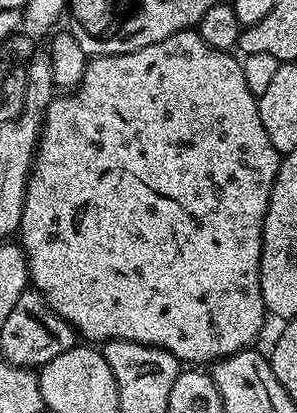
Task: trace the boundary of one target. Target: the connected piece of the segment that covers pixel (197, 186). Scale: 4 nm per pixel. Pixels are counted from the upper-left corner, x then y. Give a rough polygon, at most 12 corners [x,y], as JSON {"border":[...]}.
{"border":[[194,28],[47,104],[17,241],[91,343],[256,344],[281,160],[119,145],[238,56]]}

